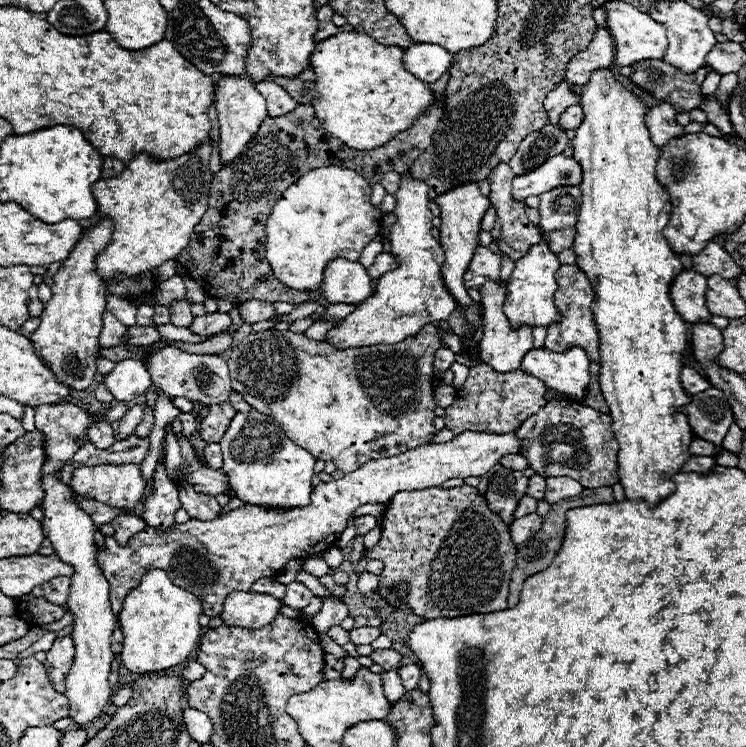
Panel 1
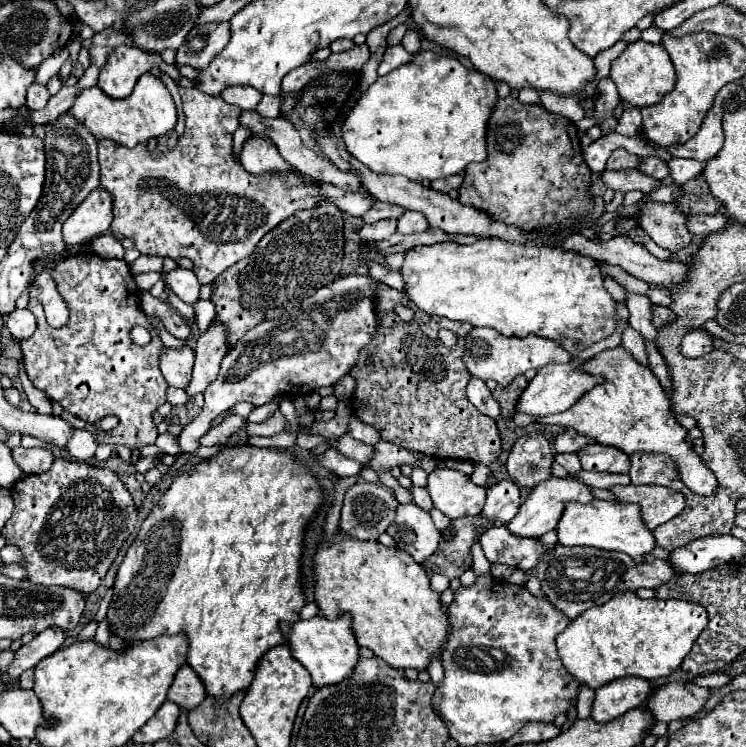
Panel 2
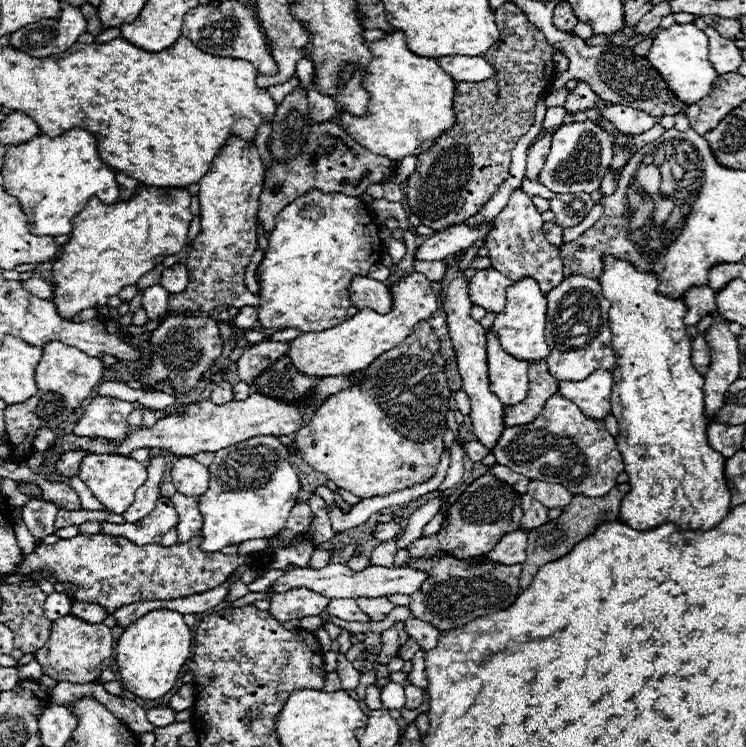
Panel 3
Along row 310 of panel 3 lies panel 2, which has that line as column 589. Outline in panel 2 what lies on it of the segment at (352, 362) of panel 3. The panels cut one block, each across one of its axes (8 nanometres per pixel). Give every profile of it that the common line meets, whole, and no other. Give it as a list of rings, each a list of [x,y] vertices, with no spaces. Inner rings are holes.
[[[616,346],[592,356],[588,362],[584,362],[582,370],[592,376],[602,376],[604,382],[584,392],[580,400],[576,400],[576,404],[566,412],[539,417],[536,422],[580,430],[580,434],[588,434],[596,438],[600,444],[616,446],[626,454],[632,452],[668,454],[678,464],[680,476],[692,492],[700,496],[710,496],[716,490],[714,474],[694,454],[692,446],[686,444],[686,430],[672,418],[668,394],[664,392],[664,388],[660,386],[658,378],[652,374],[650,368],[642,366],[624,346]]]

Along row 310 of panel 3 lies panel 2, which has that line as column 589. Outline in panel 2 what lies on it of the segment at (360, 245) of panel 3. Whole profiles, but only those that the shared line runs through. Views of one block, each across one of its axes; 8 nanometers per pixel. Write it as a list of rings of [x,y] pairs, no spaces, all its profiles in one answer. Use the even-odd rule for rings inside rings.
[[[488,238],[468,246],[458,242],[414,246],[404,252],[402,278],[404,292],[426,314],[470,322],[472,326],[488,326],[504,336],[544,336],[556,340],[574,356],[598,340],[608,338],[618,326],[616,302],[602,284],[596,260],[582,254],[564,254],[564,250],[550,246],[516,246]]]

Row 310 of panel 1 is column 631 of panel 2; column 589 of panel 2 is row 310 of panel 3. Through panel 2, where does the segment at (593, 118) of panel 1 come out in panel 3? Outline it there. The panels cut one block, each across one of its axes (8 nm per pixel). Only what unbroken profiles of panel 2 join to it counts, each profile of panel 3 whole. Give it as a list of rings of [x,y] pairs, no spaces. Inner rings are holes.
[[[612,256],[604,258],[604,274],[600,276],[602,294],[610,300],[610,330],[616,352],[616,368],[612,370],[612,414],[618,420],[618,450],[624,458],[624,472],[630,476],[630,492],[620,506],[620,522],[634,530],[652,530],[658,524],[672,522],[686,530],[710,530],[718,526],[730,512],[730,488],[724,478],[726,458],[712,450],[706,436],[704,418],[704,378],[692,366],[692,338],[686,332],[686,304],[656,292],[658,280],[652,274],[636,272],[632,264]]]

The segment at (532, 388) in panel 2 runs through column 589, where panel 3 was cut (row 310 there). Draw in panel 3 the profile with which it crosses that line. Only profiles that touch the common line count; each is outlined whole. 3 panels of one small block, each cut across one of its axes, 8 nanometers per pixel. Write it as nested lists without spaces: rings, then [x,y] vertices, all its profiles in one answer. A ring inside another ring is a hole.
[[[358,276],[352,280],[350,300],[352,300],[352,306],[356,306],[358,310],[370,308],[380,314],[388,314],[388,310],[392,310],[392,304],[394,304],[386,282],[378,282],[364,276]]]

